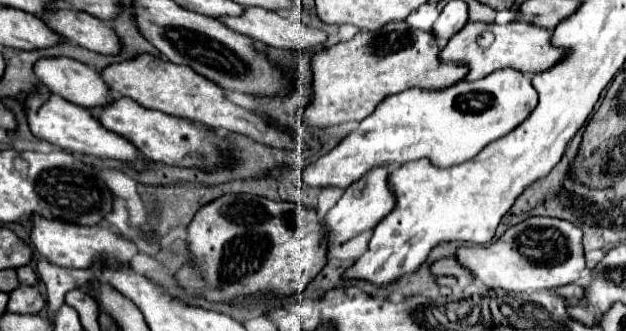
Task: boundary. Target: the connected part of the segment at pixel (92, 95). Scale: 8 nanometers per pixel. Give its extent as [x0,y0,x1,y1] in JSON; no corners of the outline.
[34,57,114,109]

